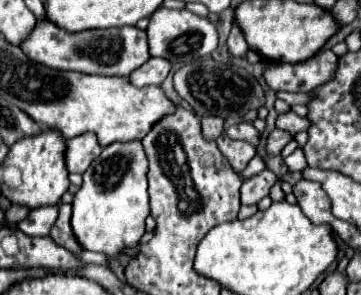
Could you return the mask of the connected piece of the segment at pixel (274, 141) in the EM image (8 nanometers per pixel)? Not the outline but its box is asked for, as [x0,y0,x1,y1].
[266,129,292,157]

